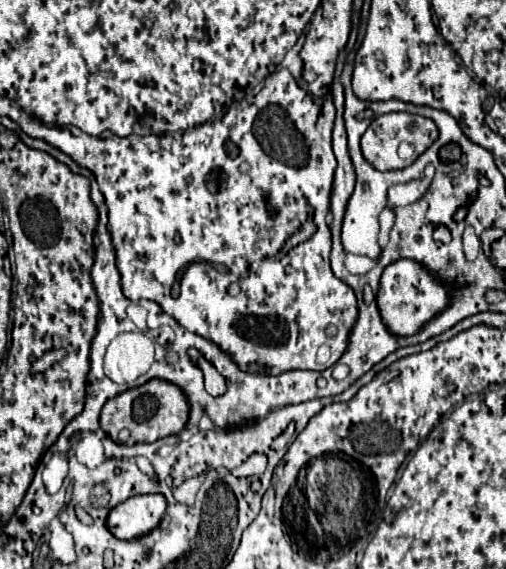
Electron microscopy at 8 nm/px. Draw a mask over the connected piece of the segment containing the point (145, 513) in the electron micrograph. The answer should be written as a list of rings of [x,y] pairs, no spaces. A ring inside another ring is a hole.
[[[136,495],[116,505],[106,527],[118,539],[138,539],[156,529],[166,513],[166,499],[162,495]]]

